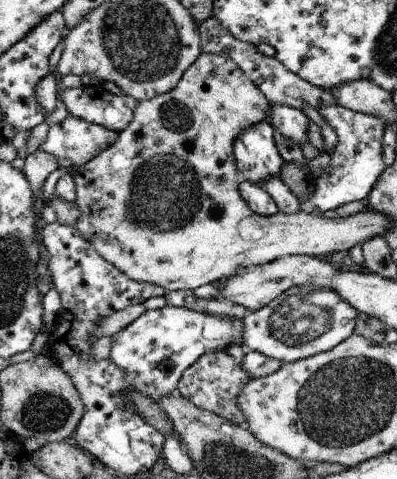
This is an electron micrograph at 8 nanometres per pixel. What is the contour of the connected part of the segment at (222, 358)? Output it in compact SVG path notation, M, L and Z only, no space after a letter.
M232 344L224 350L218 352L208 352L202 355L196 363L184 372L178 384L178 390L181 396L190 400L194 406L214 412L218 416L236 423L238 426L246 426L246 416L238 408L238 394L242 388L253 379L250 372L242 369L242 359L245 358L246 348L241 344Z

